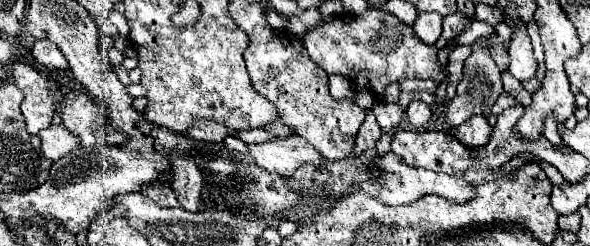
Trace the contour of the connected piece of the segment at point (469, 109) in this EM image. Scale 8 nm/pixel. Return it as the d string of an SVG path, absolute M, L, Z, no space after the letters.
M479 38L479 40L473 42L473 54L465 60L463 80L457 86L457 94L455 94L455 98L447 106L447 112L445 112L445 124L447 124L447 128L455 128L457 124L469 120L473 114L483 114L485 110L489 110L497 102L497 98L499 98L501 92L503 92L501 70L497 68L495 60L489 54L487 40Z

